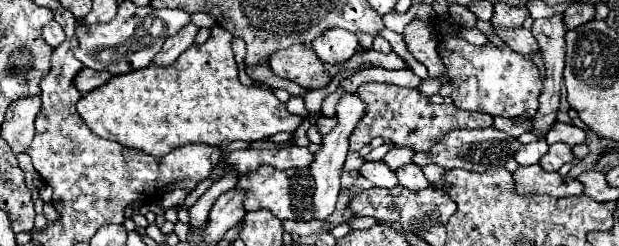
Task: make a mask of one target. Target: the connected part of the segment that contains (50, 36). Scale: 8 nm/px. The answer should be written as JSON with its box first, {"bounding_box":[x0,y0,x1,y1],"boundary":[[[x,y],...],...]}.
{"bounding_box":[42,21,64,47],"boundary":[[[50,21],[44,25],[42,29],[42,37],[44,41],[50,45],[50,47],[58,47],[62,41],[64,41],[64,31],[62,27],[56,23],[56,21]]]}

